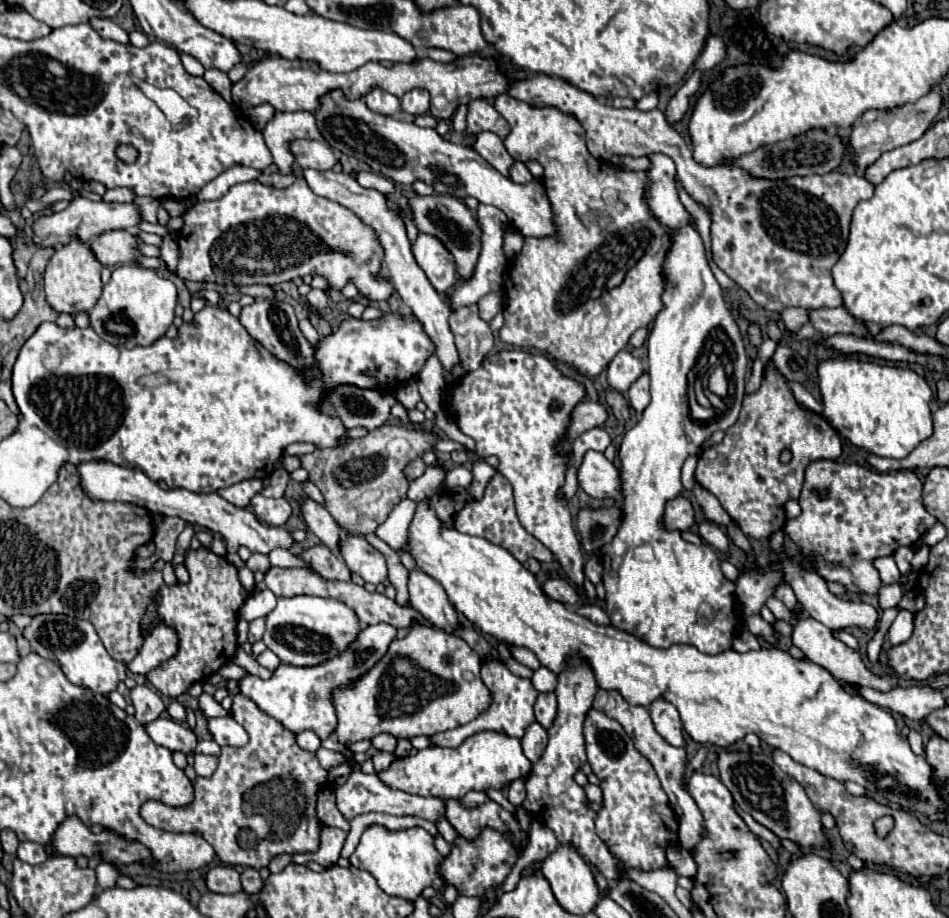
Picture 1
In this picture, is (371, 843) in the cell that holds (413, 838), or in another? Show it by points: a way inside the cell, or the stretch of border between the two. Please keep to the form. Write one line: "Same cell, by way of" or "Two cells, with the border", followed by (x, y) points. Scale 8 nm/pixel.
Same cell, by way of (404, 846), (390, 840)

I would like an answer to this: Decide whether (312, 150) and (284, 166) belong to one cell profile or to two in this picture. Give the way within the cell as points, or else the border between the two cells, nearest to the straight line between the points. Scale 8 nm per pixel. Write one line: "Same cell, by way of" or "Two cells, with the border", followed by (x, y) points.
Two cells, with the border (295, 168), (293, 154), (291, 154), (291, 151), (289, 150), (289, 142), (291, 142), (291, 140), (296, 139), (313, 139), (318, 141), (323, 140)

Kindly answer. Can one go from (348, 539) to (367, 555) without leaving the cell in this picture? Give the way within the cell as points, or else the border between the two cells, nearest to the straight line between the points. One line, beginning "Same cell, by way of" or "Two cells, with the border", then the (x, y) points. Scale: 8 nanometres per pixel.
Same cell, by way of (357, 550)

